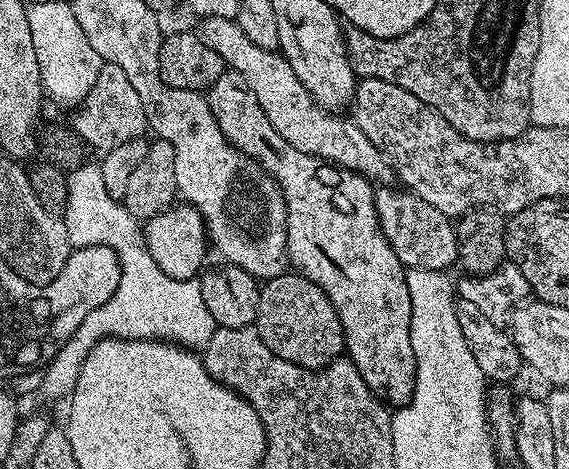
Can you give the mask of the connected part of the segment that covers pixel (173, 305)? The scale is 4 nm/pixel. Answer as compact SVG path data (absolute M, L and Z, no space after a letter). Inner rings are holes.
M82 163L68 174L63 220L70 246L82 249L92 245L106 245L117 253L121 264L119 287L115 295L103 303L103 307L91 311L91 315L79 323L77 330L61 342L61 350L48 362L44 370L46 373L42 375L37 389L16 398L17 411L21 415L36 414L40 405L49 405L52 401L64 402L77 386L82 363L100 341L168 341L190 351L201 351L219 328L211 319L211 311L207 311L203 303L200 280L176 281L153 262L138 218L132 217L120 200L107 193L100 164L89 164Z

